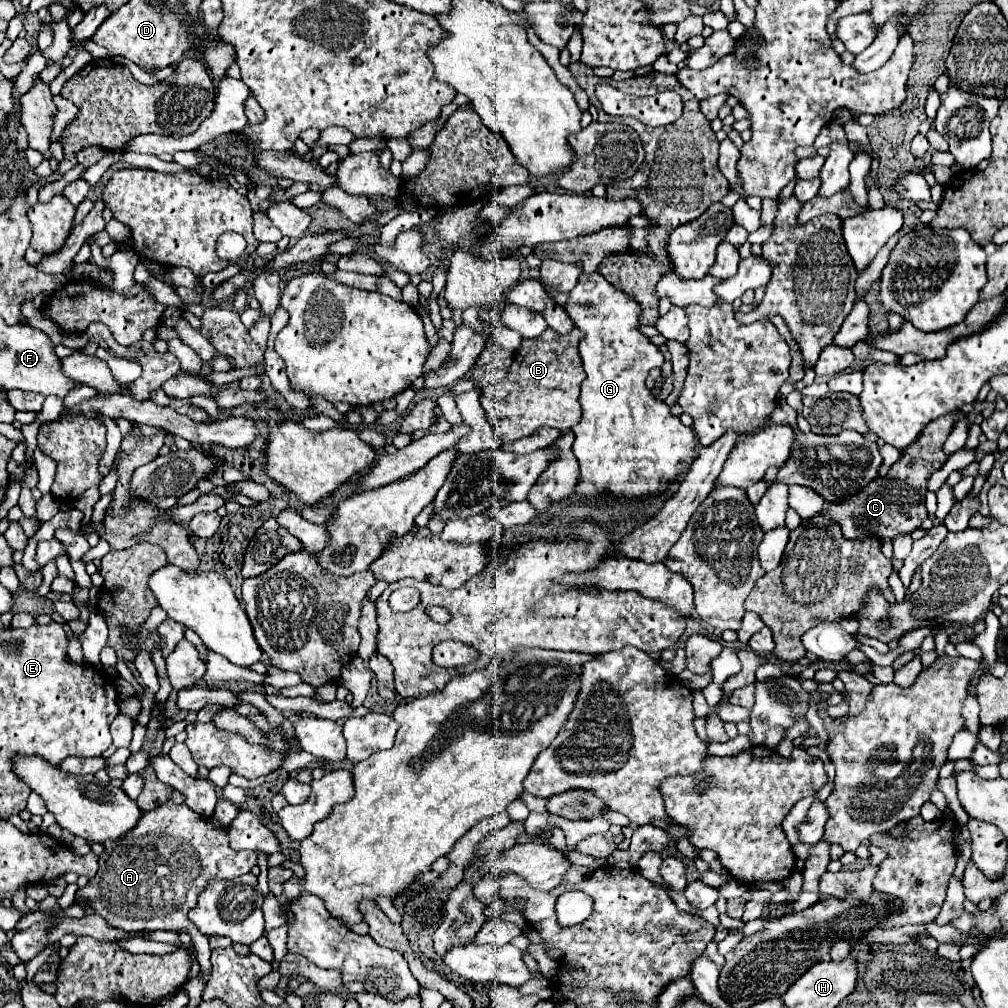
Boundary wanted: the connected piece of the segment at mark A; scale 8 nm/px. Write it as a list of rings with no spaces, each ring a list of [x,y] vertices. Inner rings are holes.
[[[174,801],[142,813],[136,827],[128,831],[124,839],[110,839],[102,845],[104,851],[98,855],[98,873],[86,887],[76,891],[76,899],[82,899],[84,907],[94,909],[108,923],[124,931],[164,929],[190,933],[198,951],[198,963],[208,979],[212,971],[208,939],[186,915],[210,879],[234,879],[248,873],[256,865],[256,853],[230,849],[224,829],[216,829],[208,817],[198,815],[186,803],[176,805]],[[150,849],[156,861],[152,873]]]

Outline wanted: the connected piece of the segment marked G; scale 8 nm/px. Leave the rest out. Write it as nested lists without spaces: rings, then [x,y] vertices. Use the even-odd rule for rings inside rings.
[[[582,273],[578,285],[570,293],[568,301],[568,315],[576,327],[580,327],[586,335],[580,341],[580,357],[584,363],[586,379],[580,385],[580,405],[582,405],[582,419],[574,433],[572,451],[580,463],[580,483],[576,495],[580,499],[596,499],[604,493],[612,493],[618,499],[626,501],[640,501],[646,497],[664,495],[672,483],[680,477],[680,463],[692,463],[696,459],[696,433],[682,425],[678,417],[670,415],[670,407],[664,401],[652,397],[650,389],[646,387],[646,377],[650,369],[662,367],[664,357],[656,345],[648,341],[638,331],[638,315],[640,305],[632,301],[624,291],[614,289],[600,273]]]

